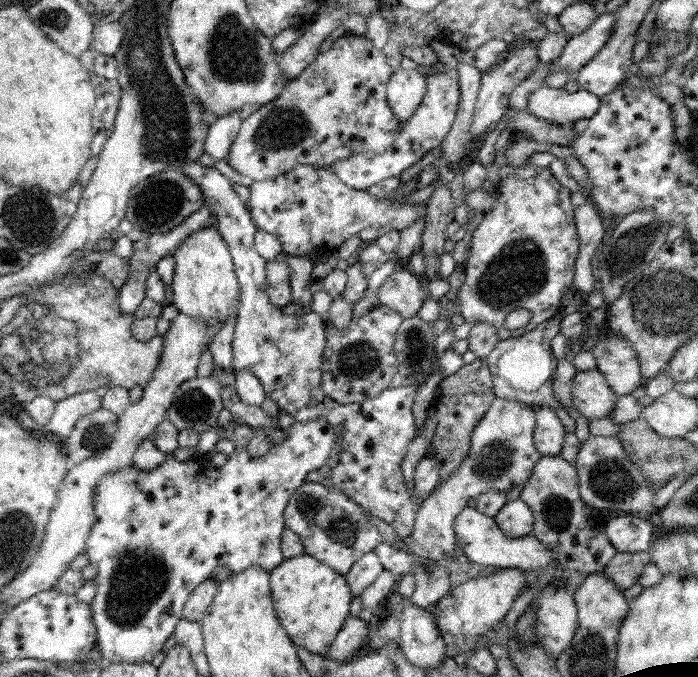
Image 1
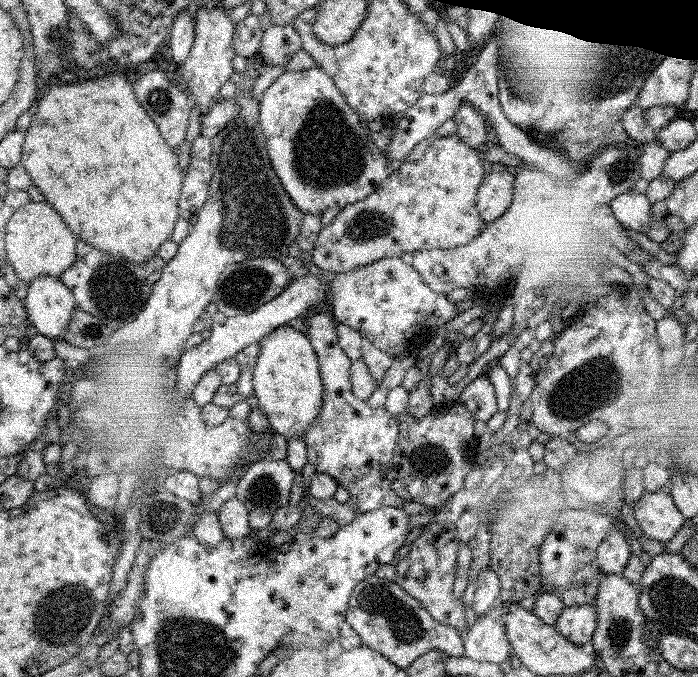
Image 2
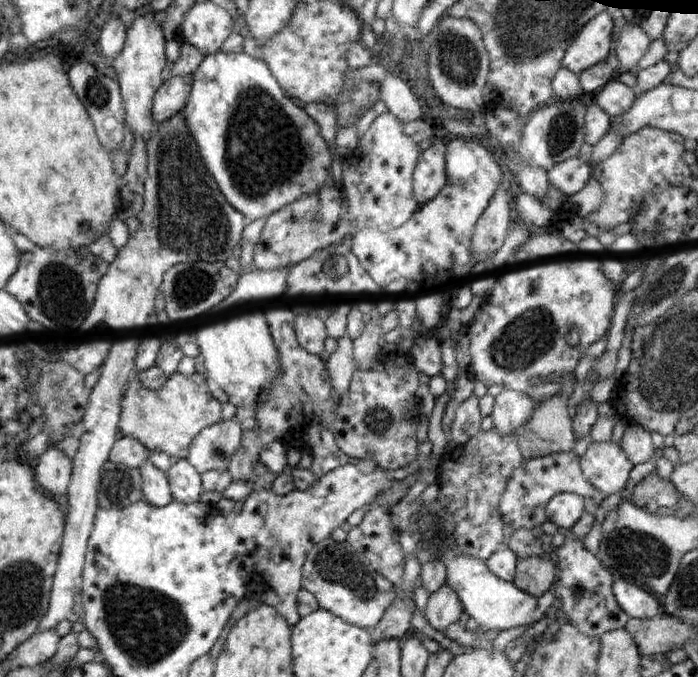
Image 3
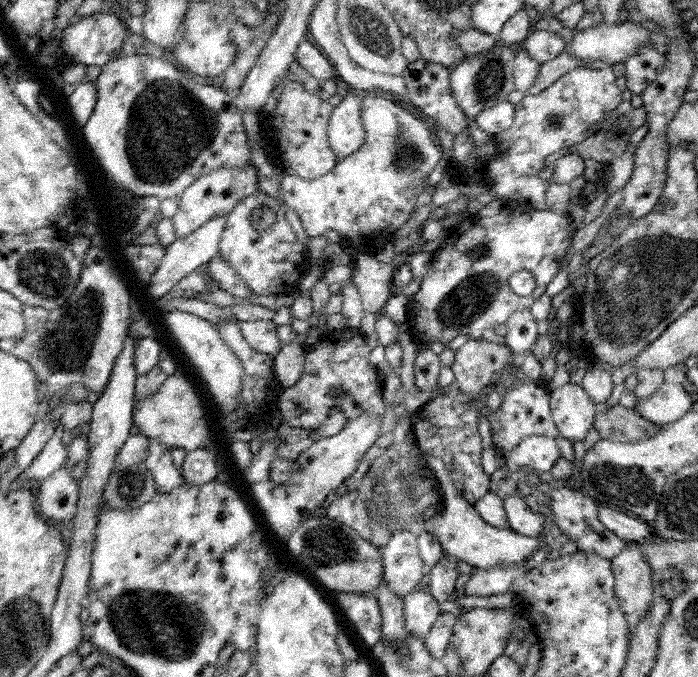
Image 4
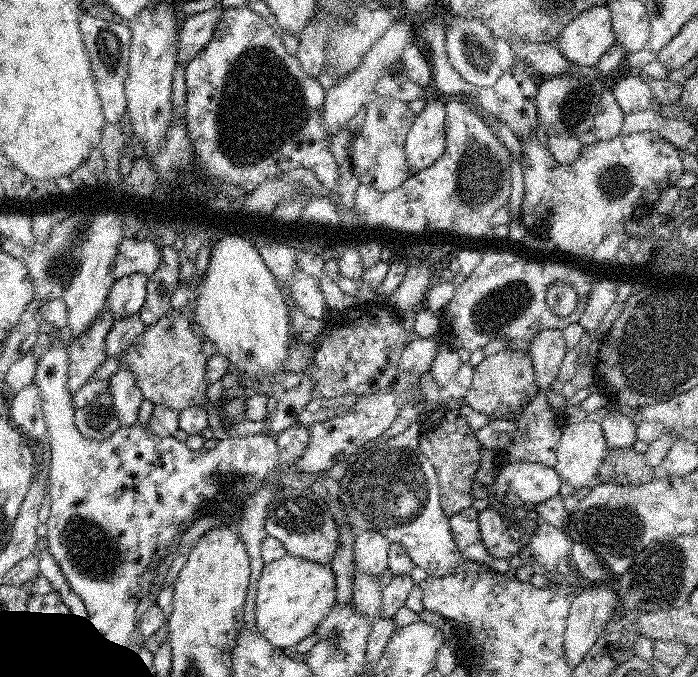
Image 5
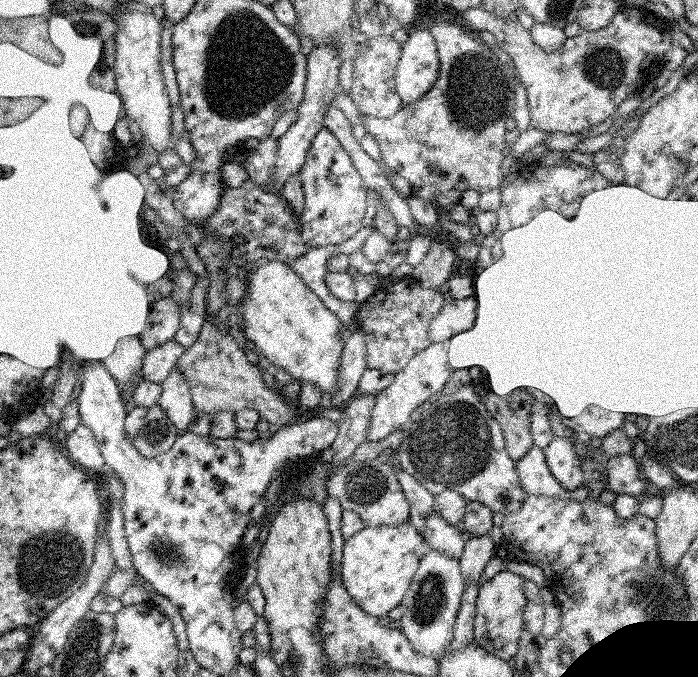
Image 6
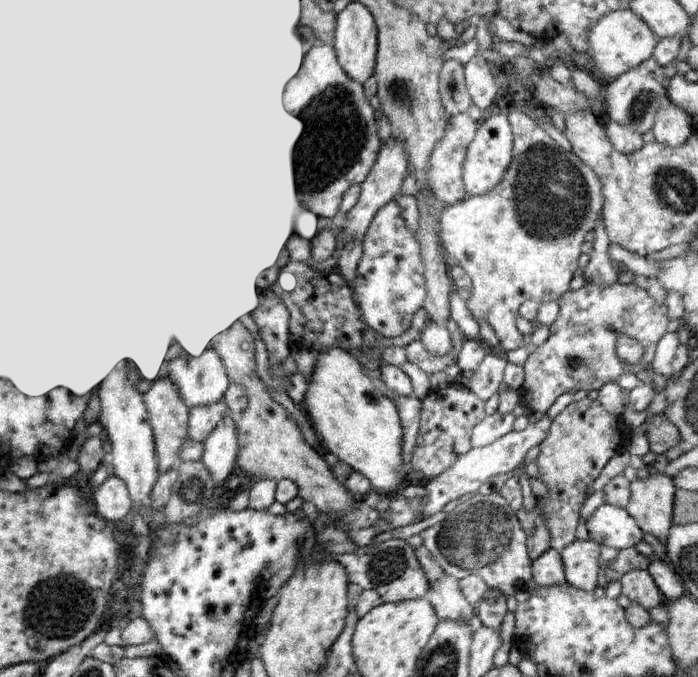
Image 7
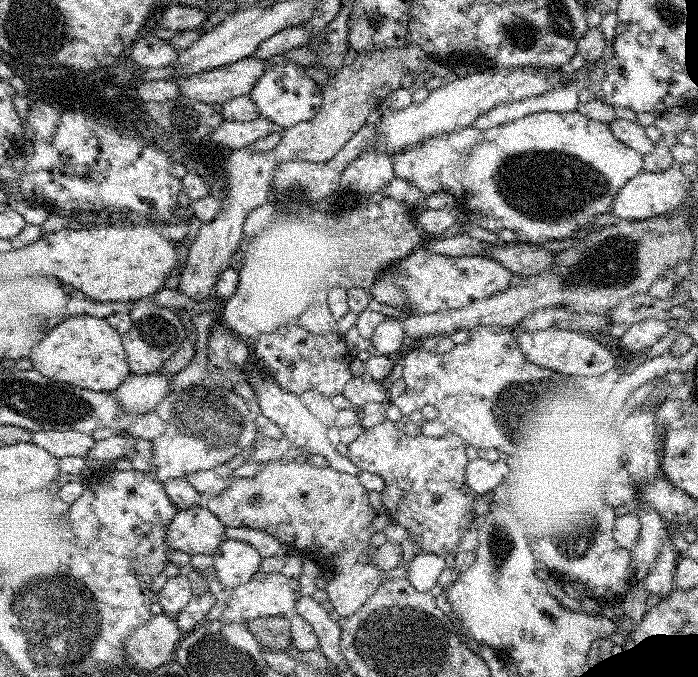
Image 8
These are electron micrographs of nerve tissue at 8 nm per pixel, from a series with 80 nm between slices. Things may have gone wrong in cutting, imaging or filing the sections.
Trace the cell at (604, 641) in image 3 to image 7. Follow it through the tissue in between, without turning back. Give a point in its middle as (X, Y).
(692, 631)

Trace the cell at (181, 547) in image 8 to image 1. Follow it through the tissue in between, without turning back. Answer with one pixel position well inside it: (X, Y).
(516, 518)

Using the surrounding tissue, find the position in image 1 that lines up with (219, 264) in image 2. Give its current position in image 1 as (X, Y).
(135, 181)

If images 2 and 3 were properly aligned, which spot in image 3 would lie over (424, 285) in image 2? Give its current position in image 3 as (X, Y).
(366, 275)

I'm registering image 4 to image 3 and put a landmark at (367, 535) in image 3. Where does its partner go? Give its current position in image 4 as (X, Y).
(350, 507)

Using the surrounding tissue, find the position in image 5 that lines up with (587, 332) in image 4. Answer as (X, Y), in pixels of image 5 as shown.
(610, 373)

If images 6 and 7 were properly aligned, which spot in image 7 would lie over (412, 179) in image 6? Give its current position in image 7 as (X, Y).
(473, 275)

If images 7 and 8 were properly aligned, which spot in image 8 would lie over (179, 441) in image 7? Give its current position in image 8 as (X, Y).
(224, 93)

